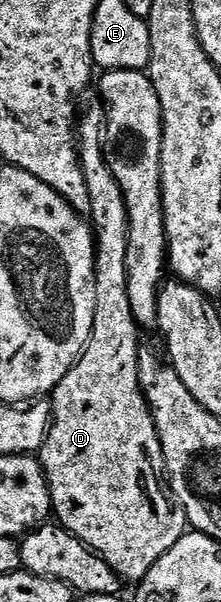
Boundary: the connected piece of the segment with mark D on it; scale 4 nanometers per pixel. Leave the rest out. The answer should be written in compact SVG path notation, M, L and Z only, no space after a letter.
M95 102L92 108L82 109L81 115L77 120L77 147L79 150L79 165L85 174L85 187L89 190L89 223L95 233L95 309L93 310L93 330L89 342L84 346L83 352L79 355L79 360L65 378L55 387L54 392L50 393L49 403L51 405L51 429L47 432L47 437L43 447L37 453L37 459L43 466L43 473L47 475L47 485L51 487L51 506L53 516L62 527L68 532L72 532L82 544L87 544L105 562L109 562L111 569L124 581L138 582L149 574L149 570L159 561L167 551L172 548L177 541L183 537L183 533L188 531L187 516L182 510L177 510L173 503L173 497L169 491L169 485L165 479L165 469L163 467L163 451L161 442L157 434L157 426L151 417L151 411L147 405L147 400L141 390L139 381L139 353L141 345L139 342L140 327L137 325L133 306L129 306L129 286L127 285L127 255L129 254L129 212L125 206L125 194L121 194L121 186L117 178L113 176L111 165L107 163L105 151L105 109L102 103Z

